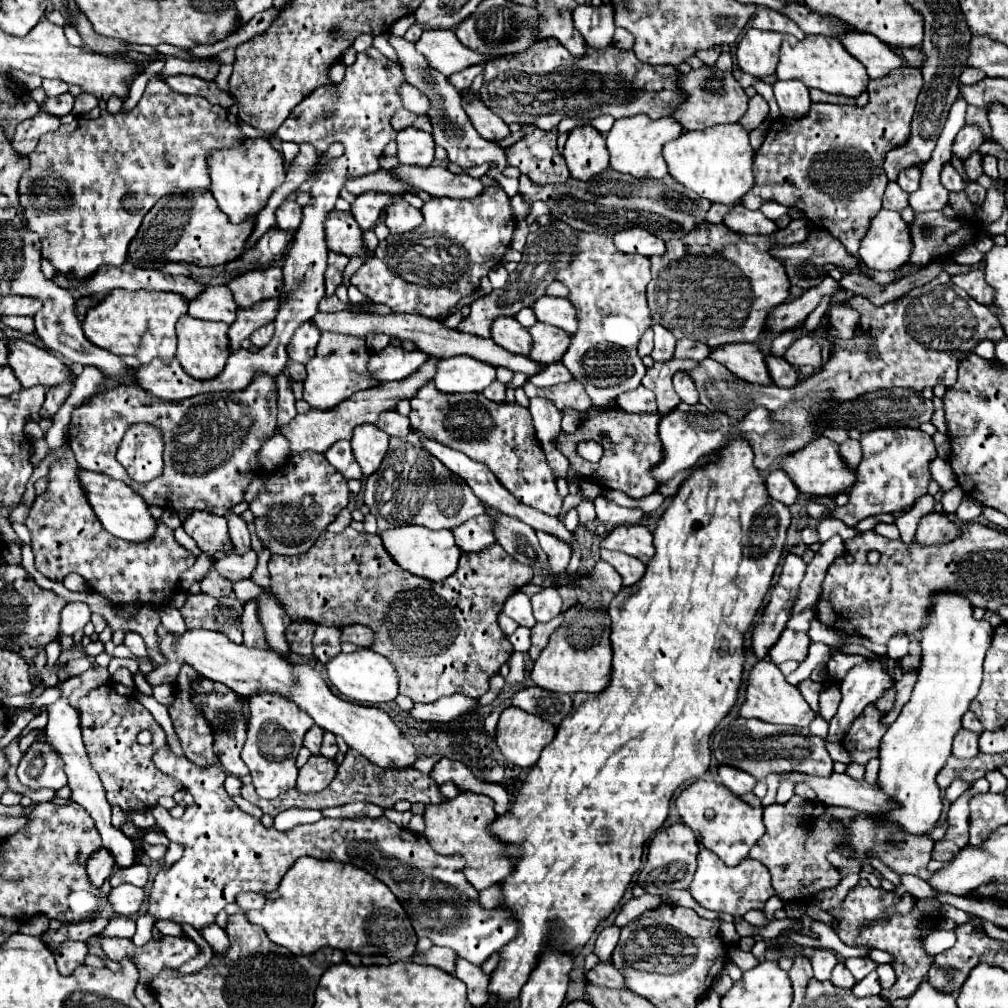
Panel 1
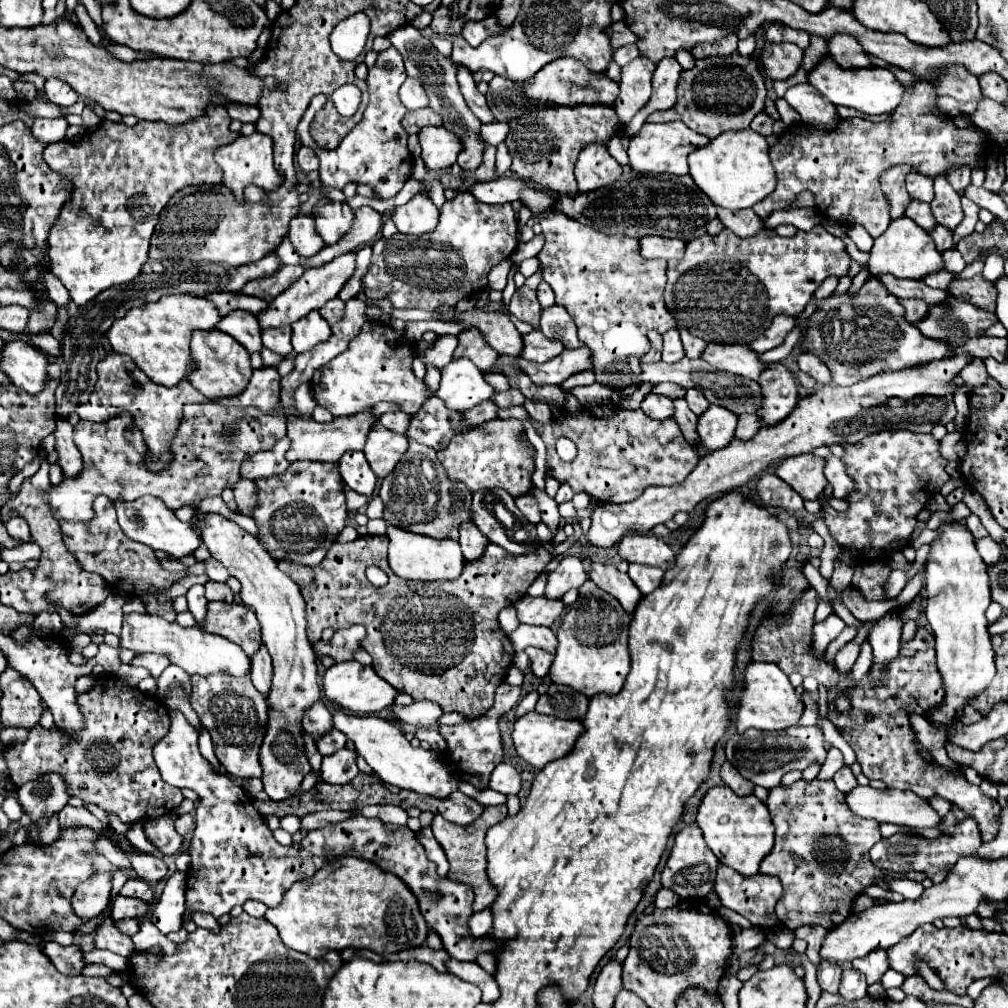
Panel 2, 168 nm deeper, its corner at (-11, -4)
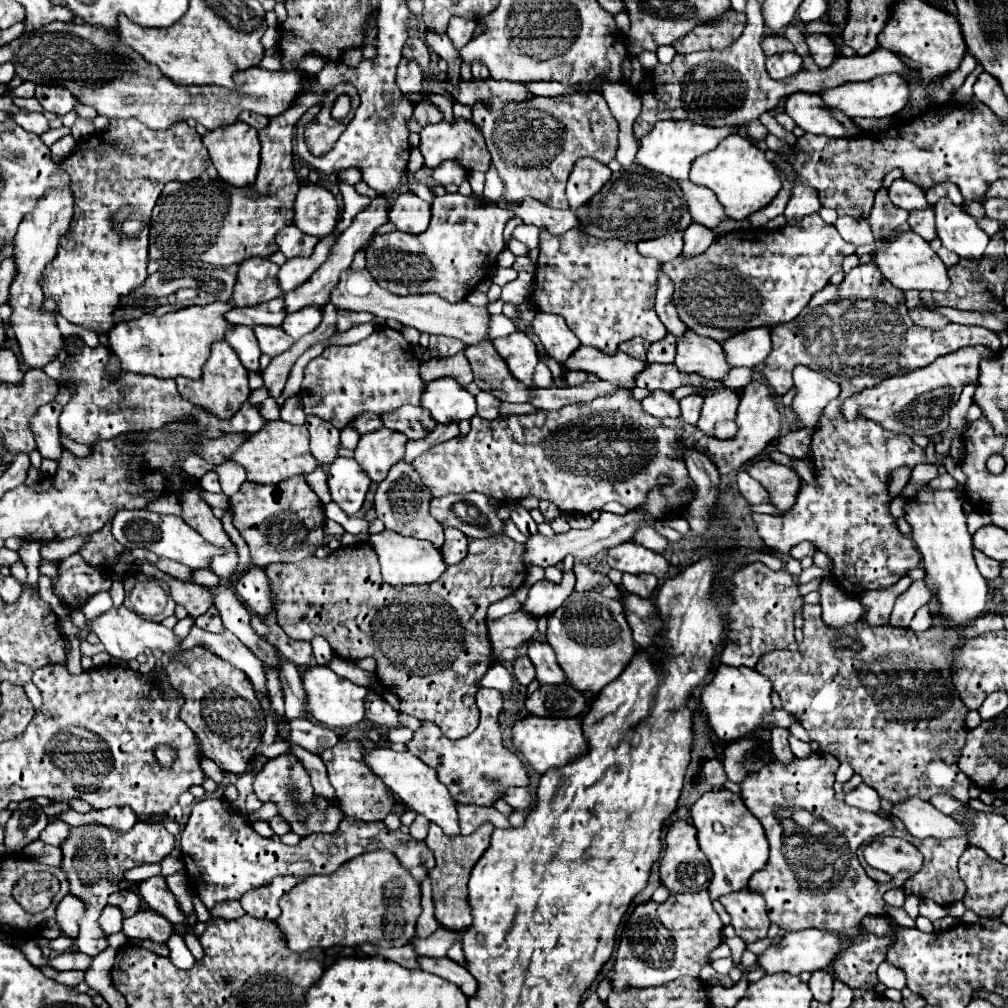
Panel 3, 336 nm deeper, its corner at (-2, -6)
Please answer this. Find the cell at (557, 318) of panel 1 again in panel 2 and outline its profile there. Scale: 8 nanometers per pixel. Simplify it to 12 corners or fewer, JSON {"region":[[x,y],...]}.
{"region":[[561,305],[541,311],[539,329],[549,339],[559,339],[567,349],[583,343],[577,325]]}

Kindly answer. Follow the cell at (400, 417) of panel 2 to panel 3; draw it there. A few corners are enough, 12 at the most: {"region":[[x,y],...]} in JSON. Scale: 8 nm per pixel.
{"region":[[362,413],[350,421],[360,435],[380,429],[378,415]]}

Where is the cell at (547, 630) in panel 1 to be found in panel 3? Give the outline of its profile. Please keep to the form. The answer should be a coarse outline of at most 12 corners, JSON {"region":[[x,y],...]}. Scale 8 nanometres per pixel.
{"region":[[520,655],[514,667],[514,679],[528,687],[536,677],[532,661]]}

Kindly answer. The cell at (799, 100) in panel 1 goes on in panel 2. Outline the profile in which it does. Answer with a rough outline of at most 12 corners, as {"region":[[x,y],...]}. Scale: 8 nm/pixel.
{"region":[[809,83],[787,89],[785,101],[815,129],[833,129],[835,105]]}

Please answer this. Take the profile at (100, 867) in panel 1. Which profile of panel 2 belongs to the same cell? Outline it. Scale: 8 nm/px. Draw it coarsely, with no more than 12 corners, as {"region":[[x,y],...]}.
{"region":[[95,873],[73,895],[79,917],[93,919],[109,903],[113,873]]}

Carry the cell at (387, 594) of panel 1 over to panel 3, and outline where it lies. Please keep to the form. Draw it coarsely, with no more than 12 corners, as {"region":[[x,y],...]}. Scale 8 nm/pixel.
{"region":[[468,537],[428,587],[340,547],[266,577],[280,627],[374,657],[400,711],[478,727],[488,607],[522,545]]}

